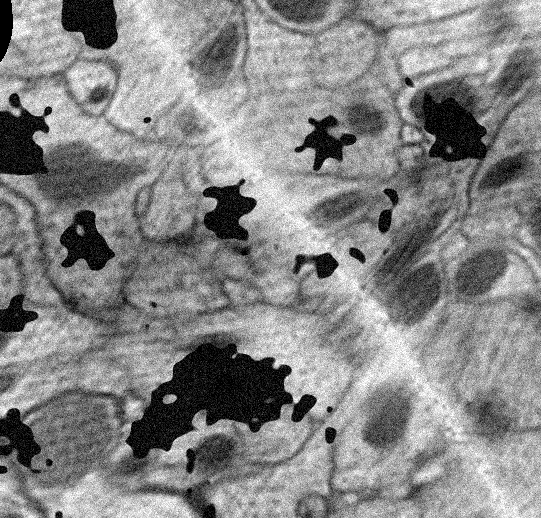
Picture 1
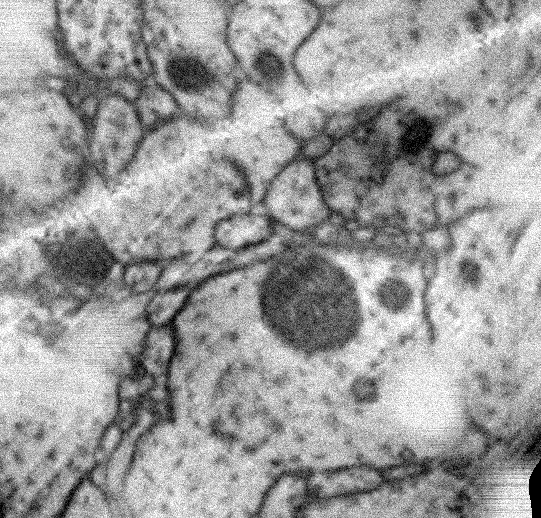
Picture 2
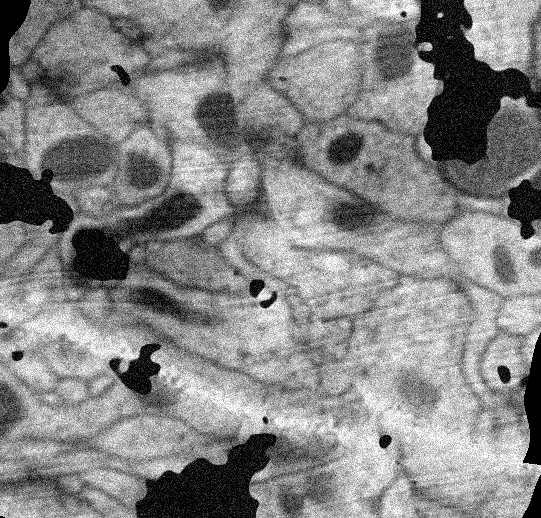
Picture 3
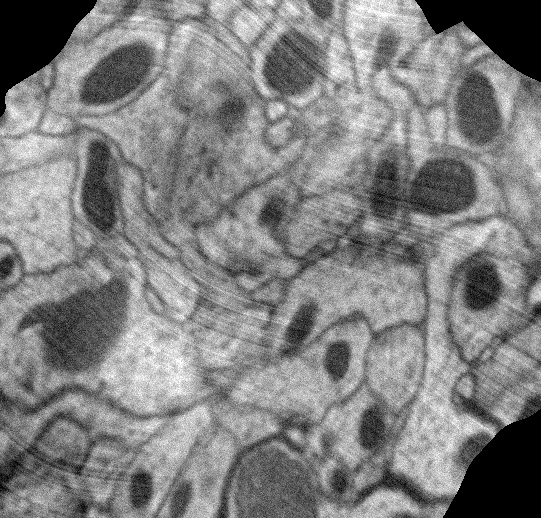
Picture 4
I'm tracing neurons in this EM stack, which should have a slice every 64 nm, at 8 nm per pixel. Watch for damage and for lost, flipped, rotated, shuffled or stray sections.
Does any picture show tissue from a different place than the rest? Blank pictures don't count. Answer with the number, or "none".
2

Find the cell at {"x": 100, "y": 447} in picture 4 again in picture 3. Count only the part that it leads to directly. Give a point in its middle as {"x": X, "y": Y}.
{"x": 519, "y": 316}

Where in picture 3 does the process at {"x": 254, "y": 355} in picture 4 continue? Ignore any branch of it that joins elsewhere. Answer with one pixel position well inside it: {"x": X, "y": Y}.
{"x": 329, "y": 285}

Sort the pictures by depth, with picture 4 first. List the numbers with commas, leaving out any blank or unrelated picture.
4, 1, 3

